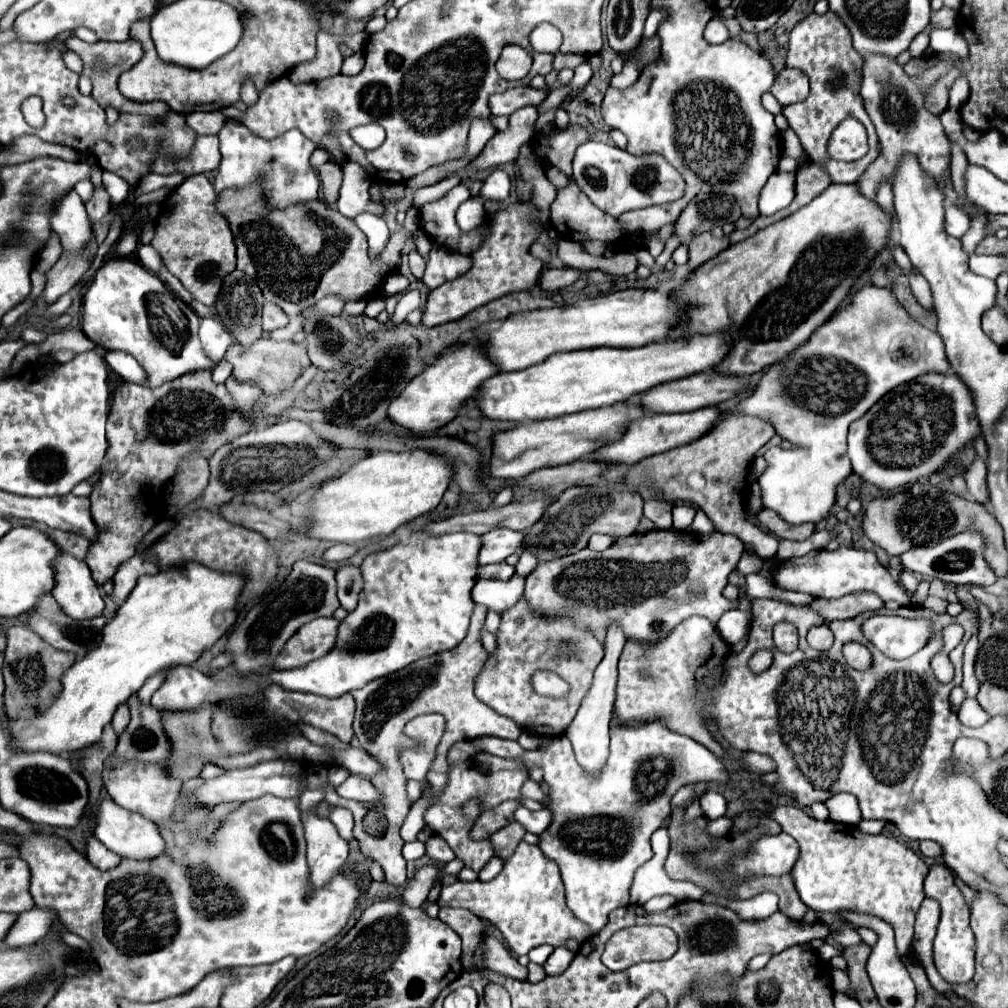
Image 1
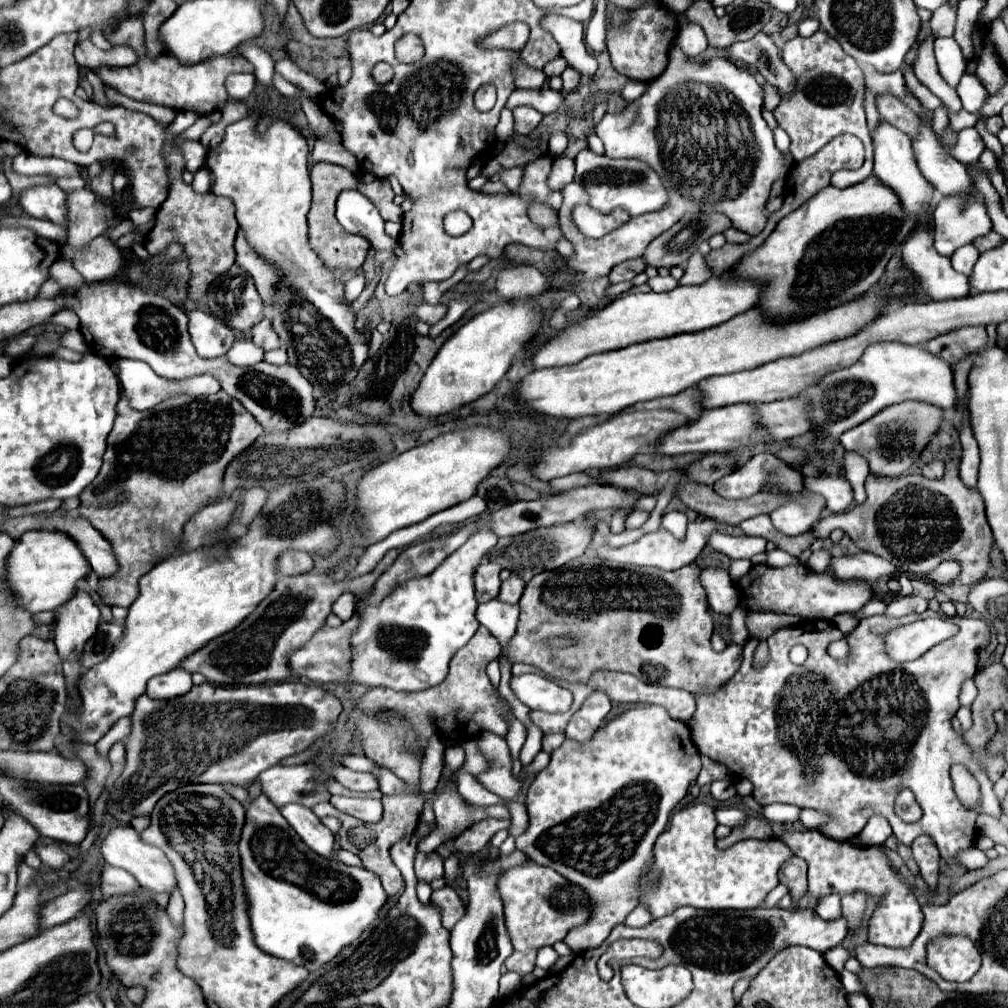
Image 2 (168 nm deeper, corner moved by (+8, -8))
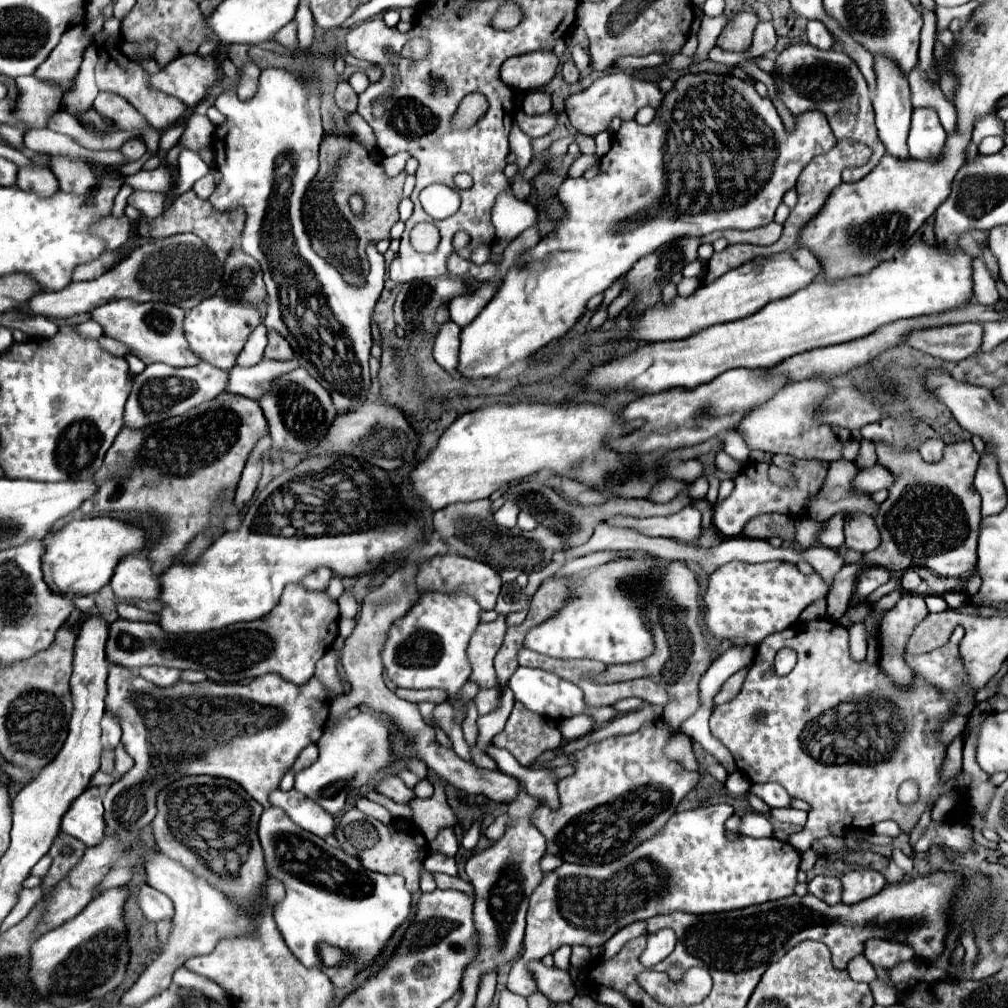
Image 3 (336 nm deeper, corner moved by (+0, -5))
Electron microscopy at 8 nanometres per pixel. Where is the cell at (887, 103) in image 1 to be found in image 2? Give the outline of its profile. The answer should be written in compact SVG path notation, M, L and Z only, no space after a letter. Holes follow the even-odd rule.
M877 94L875 106L881 114L881 120L885 120L887 124L893 124L897 130L905 132L911 140L917 138L919 116L911 112L899 98L895 98L893 94Z

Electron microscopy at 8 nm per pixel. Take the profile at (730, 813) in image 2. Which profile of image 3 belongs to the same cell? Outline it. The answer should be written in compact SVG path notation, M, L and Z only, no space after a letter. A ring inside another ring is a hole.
M751 813L751 815L743 815L743 825L741 825L741 833L749 835L749 837L775 837L773 833L773 825L767 821L767 817Z

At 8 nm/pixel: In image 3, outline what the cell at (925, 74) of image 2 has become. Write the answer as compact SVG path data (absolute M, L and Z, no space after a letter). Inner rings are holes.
M987 115L975 123L971 140L978 146L988 136L1003 136L1003 123L995 115Z

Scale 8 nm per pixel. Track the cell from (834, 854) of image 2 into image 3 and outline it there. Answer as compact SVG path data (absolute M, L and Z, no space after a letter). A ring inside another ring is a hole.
M867 941L865 957L875 967L881 967L881 969L889 971L895 965L913 959L915 953L913 953L911 947L901 945L901 943L893 943L893 941Z

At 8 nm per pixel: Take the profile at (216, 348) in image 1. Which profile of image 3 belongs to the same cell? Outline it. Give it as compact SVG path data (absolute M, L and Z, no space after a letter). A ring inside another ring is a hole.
M217 295L217 297L209 297L209 299L201 301L197 307L193 307L185 315L183 331L189 341L191 351L199 359L207 361L209 365L213 365L217 369L229 371L235 365L237 355L241 353L247 337L253 333L253 329L259 323L261 323L261 313L259 313L257 305L241 303L241 301L233 301L223 295Z

